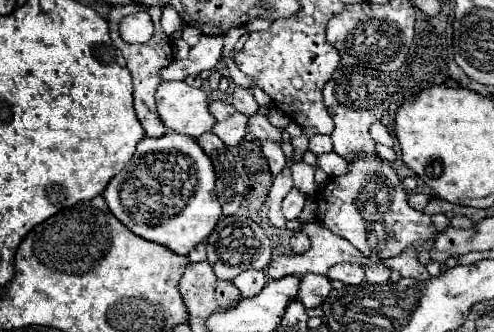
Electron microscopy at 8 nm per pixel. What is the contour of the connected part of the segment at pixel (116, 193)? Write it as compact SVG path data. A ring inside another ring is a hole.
M180 133L144 137L130 163L108 183L102 197L114 217L142 239L188 255L202 243L220 219L220 203L214 193L214 167L200 145Z

